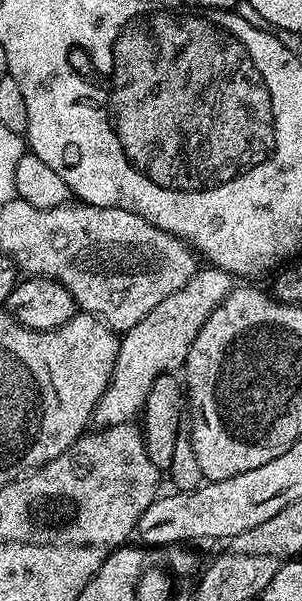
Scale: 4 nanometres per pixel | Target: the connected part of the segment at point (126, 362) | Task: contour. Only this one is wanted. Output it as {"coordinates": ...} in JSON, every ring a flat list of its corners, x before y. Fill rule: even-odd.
{"coordinates":[[210,265,200,266,195,276,185,281,177,293,169,293,169,297,154,309,149,309,137,325,122,332,111,380,95,406,93,423,96,428,132,422,142,412,149,389,153,389,153,381,162,375,178,372,178,367,180,370,186,364,189,349,197,333,201,333,201,325,205,325,209,313,225,301,231,290,233,277,228,271]]}

